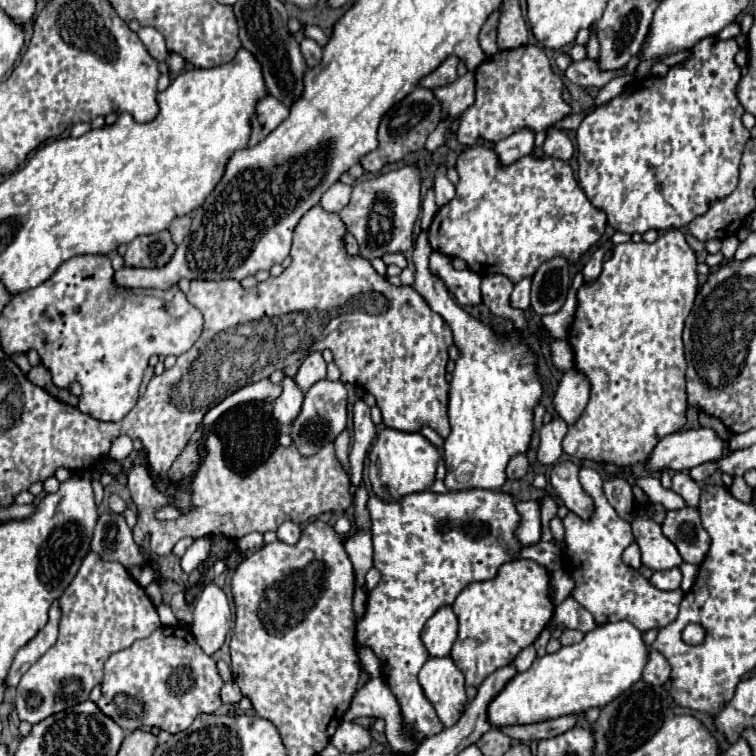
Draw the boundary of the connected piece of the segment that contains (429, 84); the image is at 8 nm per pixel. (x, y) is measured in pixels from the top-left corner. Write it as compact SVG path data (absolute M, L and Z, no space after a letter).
M448 56L434 72L430 72L428 76L422 78L420 86L434 90L434 88L452 84L452 82L458 78L458 76L456 76L456 66L458 66L458 62L460 62L460 60L458 60L456 56Z

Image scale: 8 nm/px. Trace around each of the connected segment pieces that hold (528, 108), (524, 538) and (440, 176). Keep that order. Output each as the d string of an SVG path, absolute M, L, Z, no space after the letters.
M520 46L514 50L502 50L490 56L476 72L476 102L462 114L458 126L458 142L464 146L476 144L484 138L488 142L500 142L502 138L518 132L520 128L532 128L536 132L546 130L570 116L572 108L562 98L564 82L554 72L548 56L540 46Z
M536 500L516 502L516 510L520 510L520 526L516 528L516 538L520 538L520 546L538 544L542 536L538 502Z
M440 164L438 170L436 170L436 182L434 182L434 194L436 194L436 204L442 208L444 204L448 204L454 194L456 194L456 188L454 184L446 178L446 164Z

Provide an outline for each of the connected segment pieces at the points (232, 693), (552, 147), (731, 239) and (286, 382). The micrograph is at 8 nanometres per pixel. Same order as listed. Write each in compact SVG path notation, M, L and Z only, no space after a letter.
M228 682L224 688L222 688L222 702L224 704L238 704L242 698L242 692L240 688L236 686L236 682Z
M550 128L546 142L544 142L544 154L558 158L558 160L570 160L574 154L574 146L570 142L570 138L558 130L558 128Z
M729 236L722 240L721 252L725 259L731 261L734 259L735 252L738 248L740 241L736 236Z
M284 378L282 388L284 388L282 396L278 400L274 400L274 418L280 424L290 426L296 420L296 414L300 414L304 392L296 386L296 382L292 378Z

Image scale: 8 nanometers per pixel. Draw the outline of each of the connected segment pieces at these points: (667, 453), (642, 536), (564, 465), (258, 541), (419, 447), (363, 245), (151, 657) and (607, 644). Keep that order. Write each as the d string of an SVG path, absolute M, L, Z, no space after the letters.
M712 428L682 430L658 442L648 460L648 470L690 470L722 456L726 442Z
M648 514L632 520L632 532L636 544L640 546L642 564L650 570L668 570L682 564L682 556L676 546L662 534L660 524L656 524Z
M572 460L554 464L554 468L550 472L550 486L570 512L578 514L580 518L588 518L594 510L594 502L582 490L582 486L578 482L578 470L580 470L580 466Z
M210 434L204 440L200 466L190 480L192 510L180 514L176 520L166 522L156 518L156 512L162 506L170 504L172 498L156 488L148 466L136 464L128 470L128 488L138 510L136 526L150 536L150 552L158 556L168 556L174 544L184 536L240 538L236 542L240 550L258 550L262 546L262 534L266 530L276 530L286 520L304 524L324 512L344 512L344 508L350 508L354 502L350 494L350 478L346 478L346 472L338 464L332 442L328 446L322 446L320 452L312 454L312 458L304 458L294 444L276 446L268 460L252 468L248 474L240 474L226 464L224 448L216 434Z
M384 428L376 436L376 440L372 444L372 452L368 456L368 462L370 462L368 480L370 480L372 492L386 502L396 502L406 494L430 490L430 486L434 484L434 478L436 478L438 460L440 460L438 450L422 434L418 434L418 432L410 434L410 432Z
M404 166L394 172L386 172L378 178L356 182L352 190L350 204L340 210L340 218L346 224L348 232L354 234L360 256L366 260L382 258L384 254L408 252L414 244L412 230L420 214L420 172L412 166Z
M160 626L148 638L136 640L132 646L112 654L104 666L104 680L102 680L102 696L96 702L98 708L110 716L120 728L132 730L150 730L158 726L170 734L178 734L186 730L196 716L200 714L214 714L220 708L220 688L224 680L218 674L216 662L200 650L192 632L180 626Z
M610 622L596 626L578 644L564 646L556 654L546 654L542 658L536 658L534 664L522 672L516 674L508 686L492 700L488 708L488 720L494 728L502 726L512 726L512 724L534 724L534 722L544 722L568 714L582 714L588 708L602 708L614 698L618 698L628 686L636 684L642 678L642 670L648 662L648 646L644 644L642 632L636 630L630 622Z

